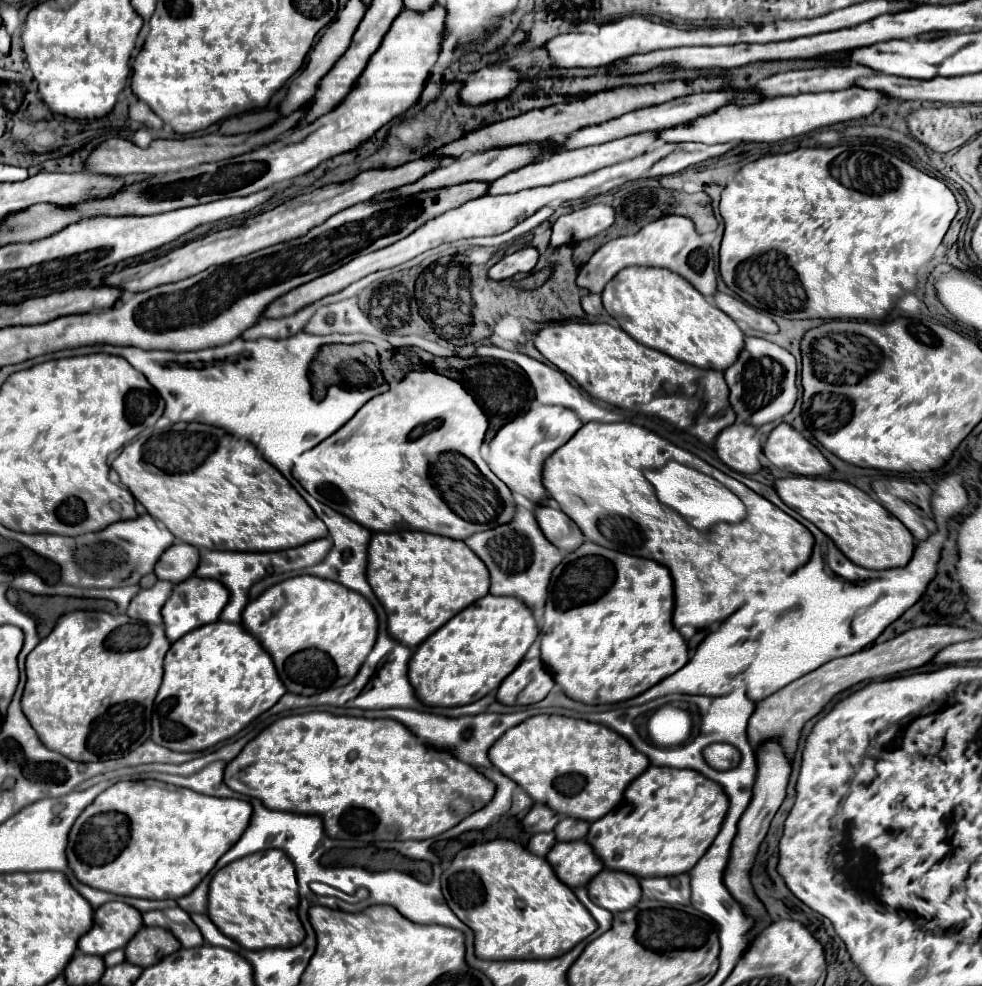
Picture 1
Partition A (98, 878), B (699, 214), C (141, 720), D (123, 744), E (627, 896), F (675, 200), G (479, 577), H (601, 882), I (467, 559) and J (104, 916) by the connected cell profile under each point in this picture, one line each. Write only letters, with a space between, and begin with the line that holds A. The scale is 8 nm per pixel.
A
B F
C D
E H
G I
J

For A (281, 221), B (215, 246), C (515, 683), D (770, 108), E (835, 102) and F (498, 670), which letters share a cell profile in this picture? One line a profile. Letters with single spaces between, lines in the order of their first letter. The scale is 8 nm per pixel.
A B
C
D E
F

